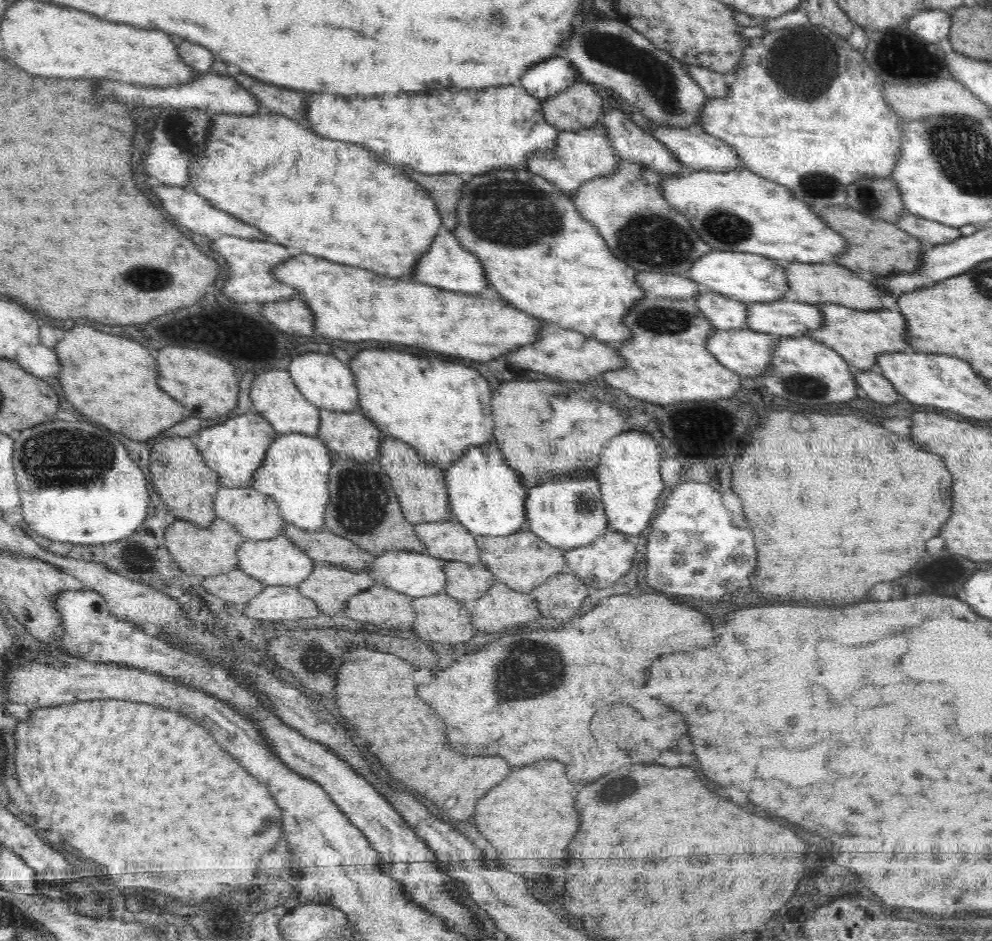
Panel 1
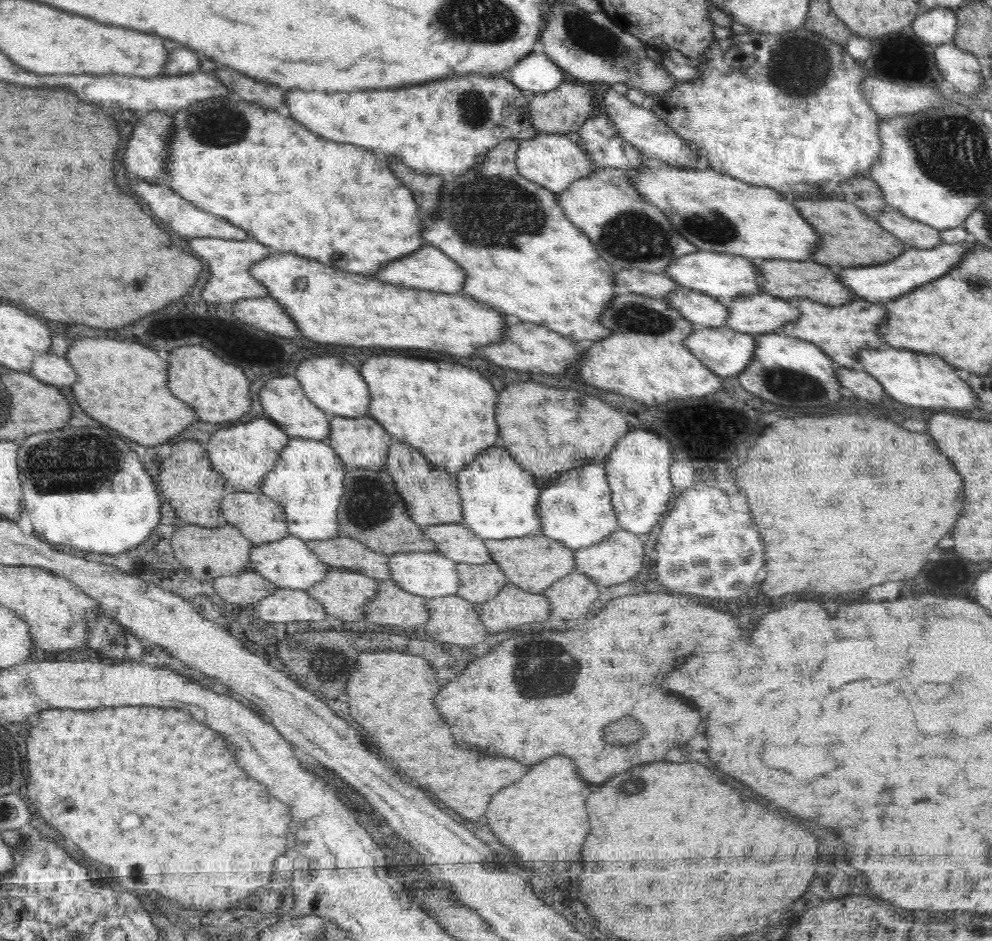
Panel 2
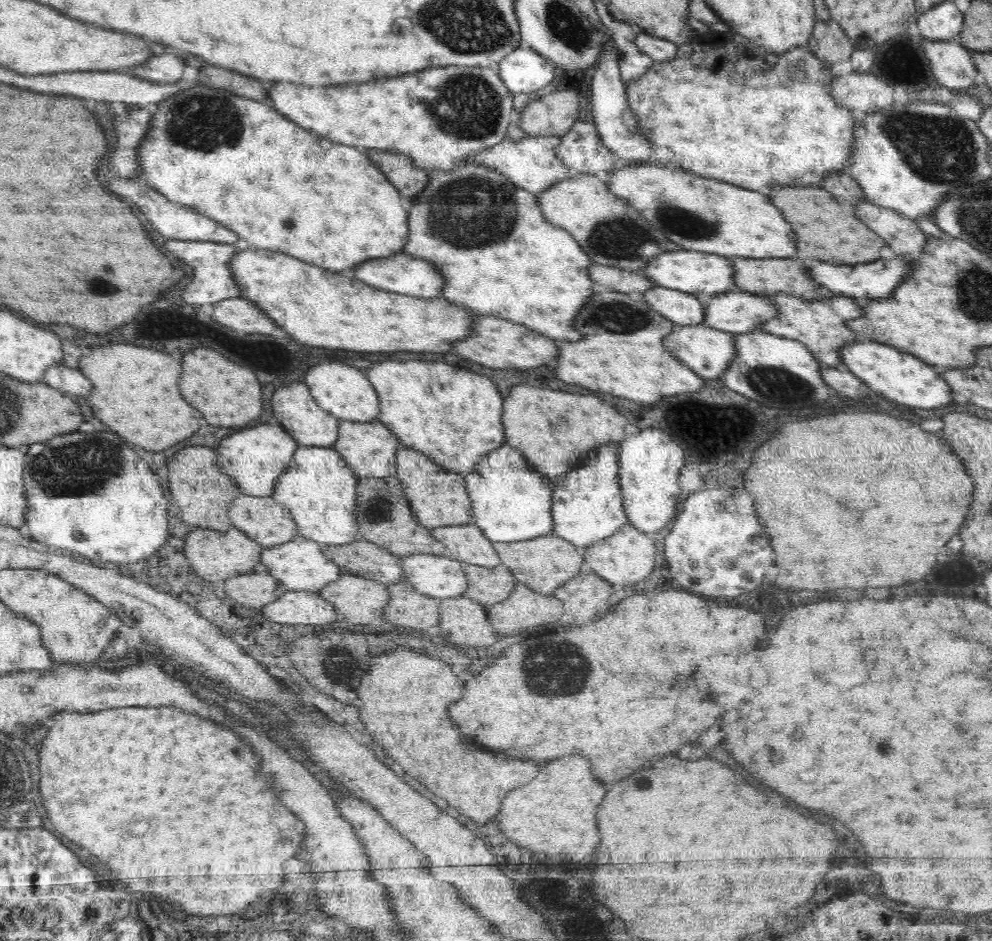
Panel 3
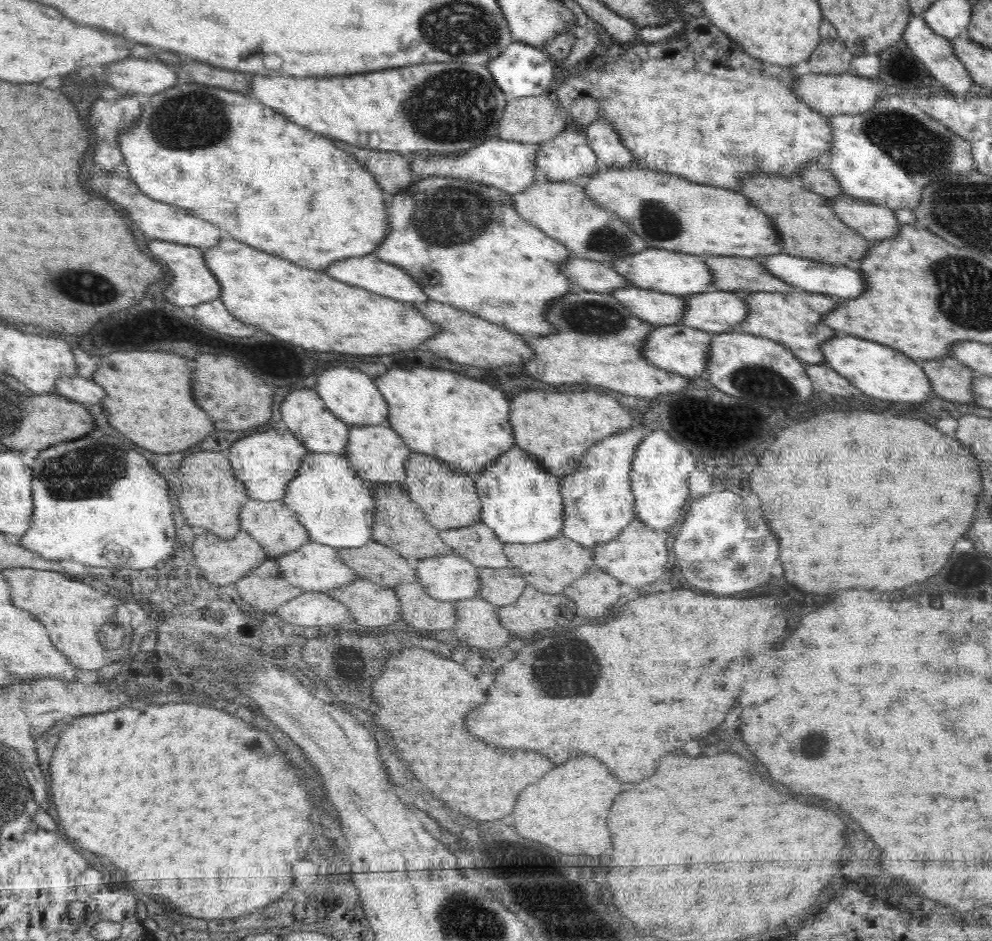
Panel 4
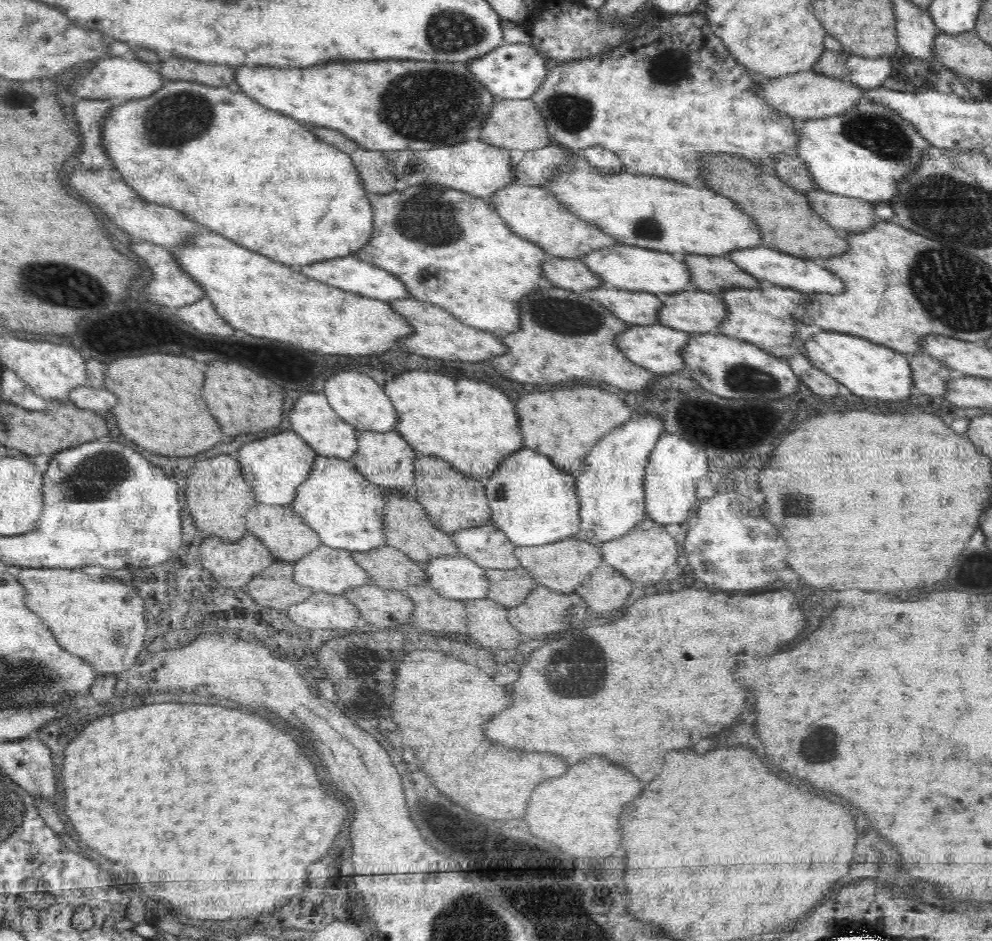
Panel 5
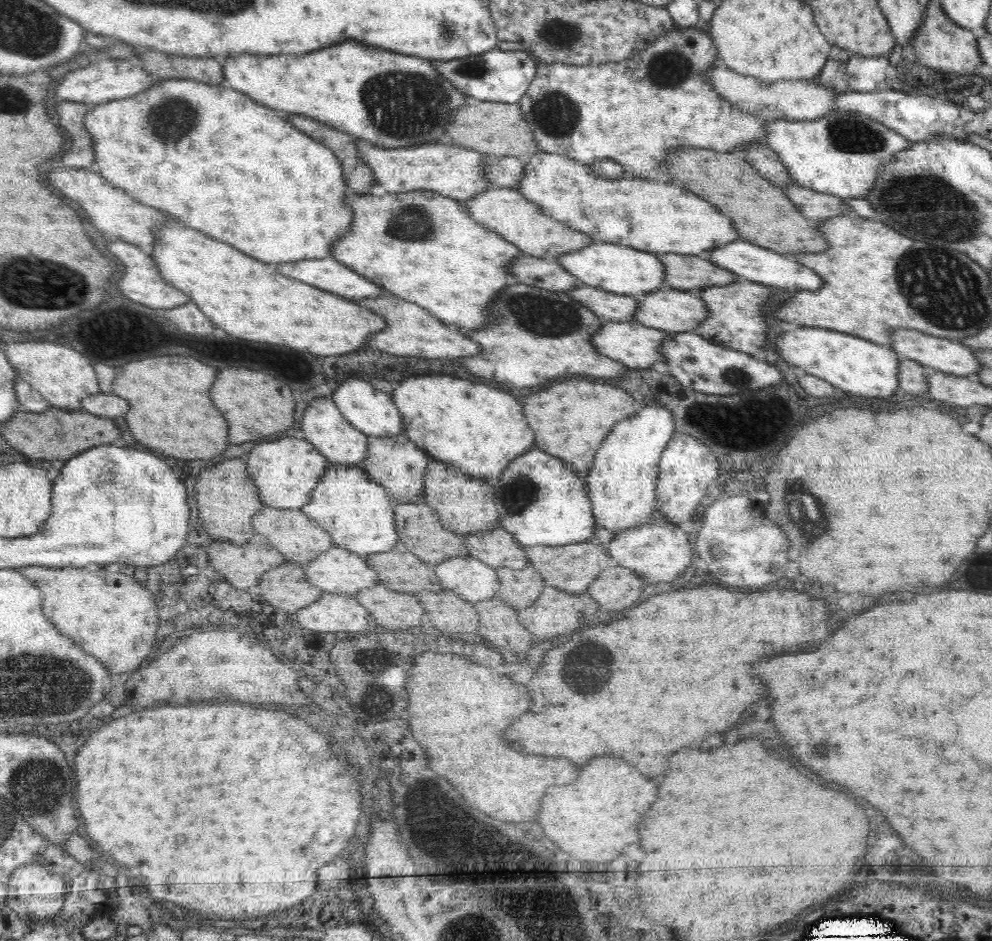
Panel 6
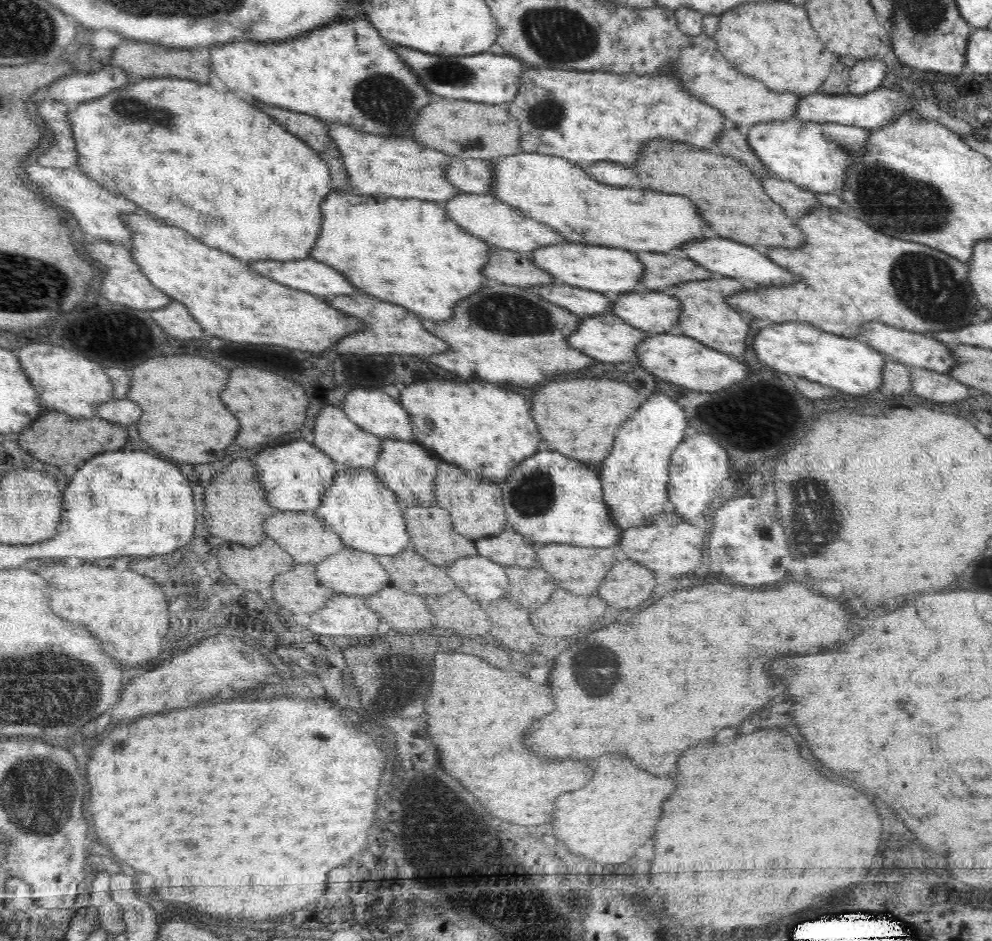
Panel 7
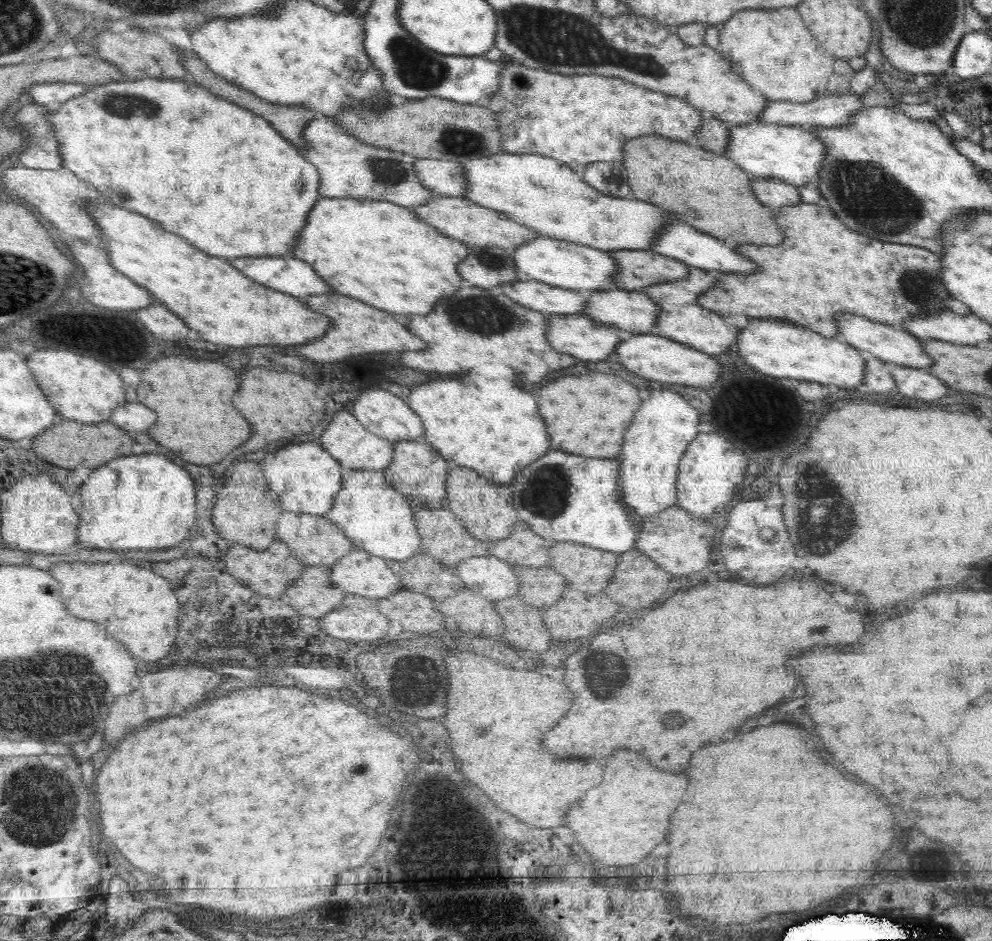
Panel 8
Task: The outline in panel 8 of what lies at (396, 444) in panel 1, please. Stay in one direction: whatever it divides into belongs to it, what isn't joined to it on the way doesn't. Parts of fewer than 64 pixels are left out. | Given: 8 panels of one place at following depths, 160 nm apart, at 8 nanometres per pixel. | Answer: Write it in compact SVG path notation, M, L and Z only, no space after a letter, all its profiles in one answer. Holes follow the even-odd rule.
M450 466L448 476L446 476L445 502L450 504L449 509L464 525L464 528L468 528L472 536L476 536L478 540L496 542L502 538L508 538L514 531L512 528L520 524L518 514L512 506L512 490L508 486L502 486L502 484L498 486L498 484L488 482L486 478L478 476L476 470L470 470L470 468Z

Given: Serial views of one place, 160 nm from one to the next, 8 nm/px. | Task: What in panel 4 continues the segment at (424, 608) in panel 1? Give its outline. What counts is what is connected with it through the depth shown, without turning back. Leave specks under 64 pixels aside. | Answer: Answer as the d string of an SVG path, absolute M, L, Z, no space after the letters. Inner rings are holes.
M479 596L454 601L456 624L452 628L454 641L469 648L494 650L512 643L509 632L498 619L499 607Z

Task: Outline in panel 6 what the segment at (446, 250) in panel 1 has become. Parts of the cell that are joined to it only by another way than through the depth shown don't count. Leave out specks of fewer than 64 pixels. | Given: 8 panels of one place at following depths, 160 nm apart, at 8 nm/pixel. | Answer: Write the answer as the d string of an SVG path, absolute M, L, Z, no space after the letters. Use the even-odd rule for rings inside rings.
M331 256L276 264L276 270L288 278L311 284L312 287L346 299L369 299L388 294L382 287Z

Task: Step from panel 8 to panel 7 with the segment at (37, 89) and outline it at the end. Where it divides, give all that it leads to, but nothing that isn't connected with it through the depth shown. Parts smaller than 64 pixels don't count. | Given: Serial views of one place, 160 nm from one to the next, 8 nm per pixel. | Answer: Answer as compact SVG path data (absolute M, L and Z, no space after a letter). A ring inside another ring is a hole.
M108 64L104 70L77 74L56 79L47 87L46 99L77 105L106 96L109 92L120 90L130 82L125 70Z

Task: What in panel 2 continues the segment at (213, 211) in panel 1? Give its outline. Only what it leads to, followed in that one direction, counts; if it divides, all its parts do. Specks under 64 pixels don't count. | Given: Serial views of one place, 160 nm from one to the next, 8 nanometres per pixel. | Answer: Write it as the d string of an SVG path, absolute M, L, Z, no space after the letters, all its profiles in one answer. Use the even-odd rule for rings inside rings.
M165 181L154 182L148 184L146 182L138 182L138 184L132 184L130 190L142 198L146 204L150 204L150 210L170 226L170 230L178 232L180 236L186 236L186 238L196 237L216 237L232 240L248 239L250 236L239 226L228 222L224 218L204 212L200 210L194 203L184 200L180 195L176 194Z

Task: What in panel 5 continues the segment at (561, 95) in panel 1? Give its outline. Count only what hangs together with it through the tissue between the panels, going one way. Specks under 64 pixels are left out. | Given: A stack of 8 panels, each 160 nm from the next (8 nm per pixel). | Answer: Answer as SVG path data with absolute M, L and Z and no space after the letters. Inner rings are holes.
M497 98L487 119L479 128L479 139L498 148L524 150L524 152L544 148L552 143L543 118L531 98L520 100Z

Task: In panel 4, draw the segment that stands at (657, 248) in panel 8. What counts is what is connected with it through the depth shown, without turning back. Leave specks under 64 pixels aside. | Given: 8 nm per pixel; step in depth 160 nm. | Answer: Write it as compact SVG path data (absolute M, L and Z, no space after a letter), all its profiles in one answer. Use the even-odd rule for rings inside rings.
M776 254L768 258L760 258L763 267L776 278L792 284L794 287L802 288L804 292L827 295L837 300L851 299L860 296L864 292L864 280L861 272L850 270L850 266L830 266L830 264L820 264L820 262L810 262L804 258L794 258L788 254Z

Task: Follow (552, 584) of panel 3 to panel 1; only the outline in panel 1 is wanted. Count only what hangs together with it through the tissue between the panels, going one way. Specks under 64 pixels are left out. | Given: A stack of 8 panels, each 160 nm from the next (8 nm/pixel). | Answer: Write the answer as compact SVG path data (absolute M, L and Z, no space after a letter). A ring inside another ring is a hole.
M520 531L508 536L474 537L480 548L480 562L488 567L488 571L492 572L497 581L516 592L530 593L551 576L570 573L570 567L564 558L565 549L550 546L532 531Z

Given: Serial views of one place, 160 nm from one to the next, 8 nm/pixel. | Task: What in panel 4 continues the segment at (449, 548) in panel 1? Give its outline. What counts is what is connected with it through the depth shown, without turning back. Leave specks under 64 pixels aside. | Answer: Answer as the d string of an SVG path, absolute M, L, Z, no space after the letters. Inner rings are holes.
M484 522L439 531L439 535L452 552L468 559L477 568L499 569L511 565L502 549L503 542Z

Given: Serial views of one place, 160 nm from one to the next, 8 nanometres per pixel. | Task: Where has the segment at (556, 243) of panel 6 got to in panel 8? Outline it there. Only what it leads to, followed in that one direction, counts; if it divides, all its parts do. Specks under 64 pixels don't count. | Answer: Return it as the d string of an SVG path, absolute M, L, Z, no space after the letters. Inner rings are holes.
M462 196L435 197L428 202L424 202L424 204L416 205L410 209L413 209L413 213L422 222L433 226L440 234L454 240L459 240L470 248L496 245L513 251L521 244L539 237L539 234L533 228L528 228L523 224L514 222L503 212L484 208Z

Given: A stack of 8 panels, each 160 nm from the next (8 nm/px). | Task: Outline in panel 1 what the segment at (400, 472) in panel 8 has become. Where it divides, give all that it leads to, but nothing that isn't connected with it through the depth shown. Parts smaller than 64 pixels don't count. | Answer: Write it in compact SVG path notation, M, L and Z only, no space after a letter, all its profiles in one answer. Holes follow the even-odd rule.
M320 411L318 438L324 441L333 456L377 459L382 434L377 426L360 411Z

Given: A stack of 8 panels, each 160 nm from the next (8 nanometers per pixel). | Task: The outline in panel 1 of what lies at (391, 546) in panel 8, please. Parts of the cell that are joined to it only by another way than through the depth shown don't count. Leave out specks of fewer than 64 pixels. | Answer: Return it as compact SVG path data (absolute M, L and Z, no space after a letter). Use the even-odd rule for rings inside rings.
M300 433L277 435L266 452L262 466L254 474L252 487L278 503L278 510L286 523L318 532L325 528L324 514L330 502L328 474L332 466L331 457L332 452L318 436Z

